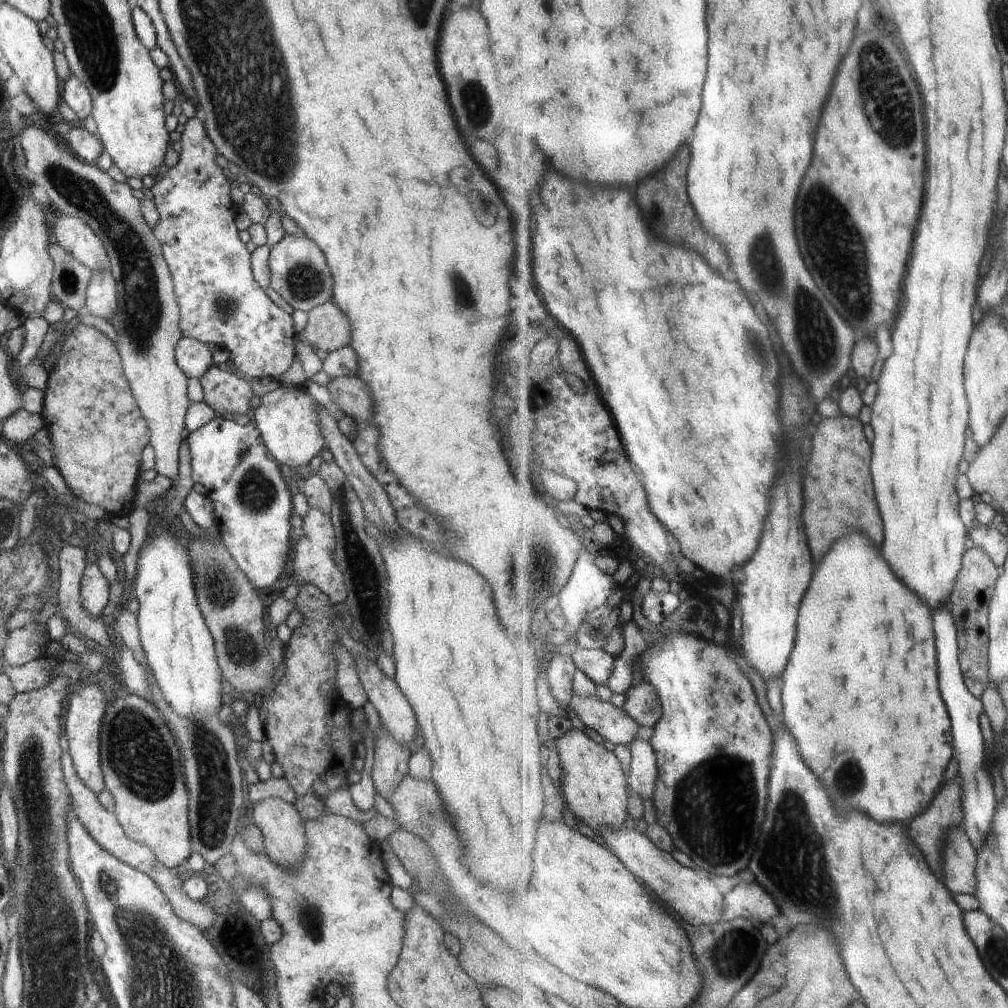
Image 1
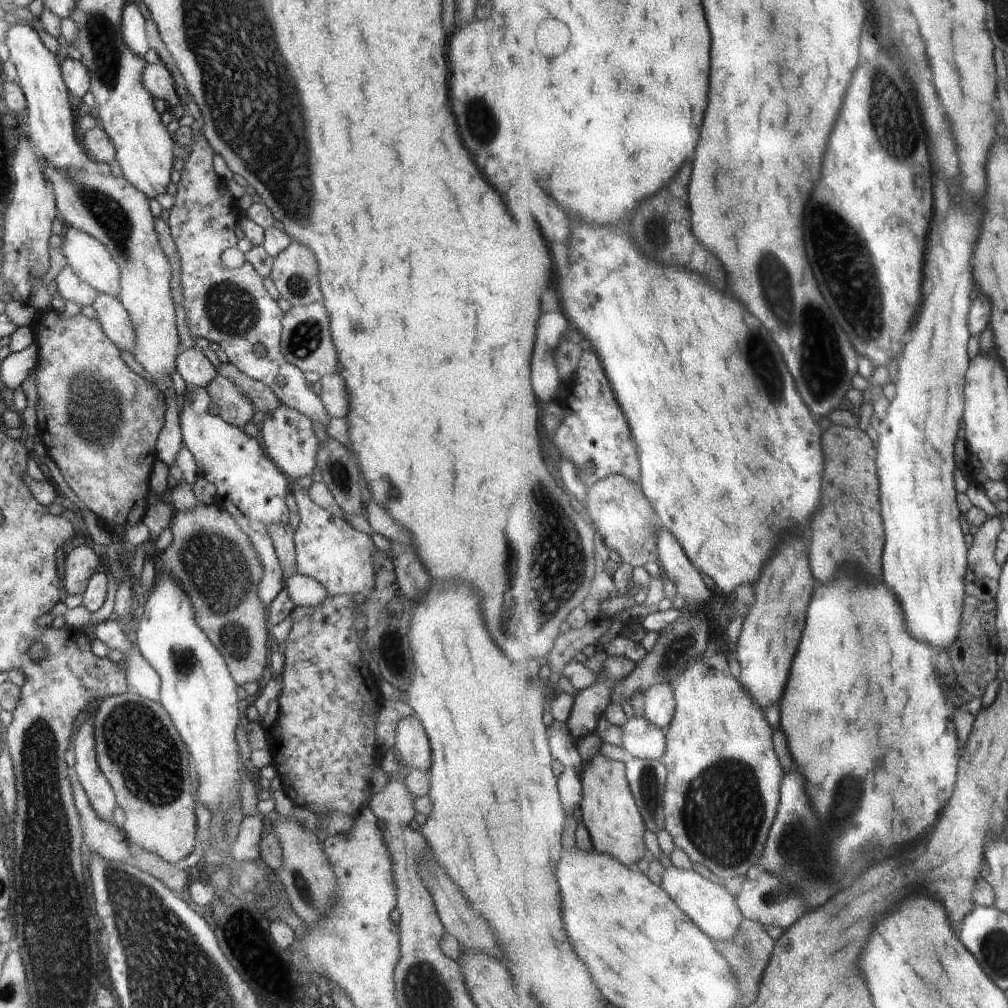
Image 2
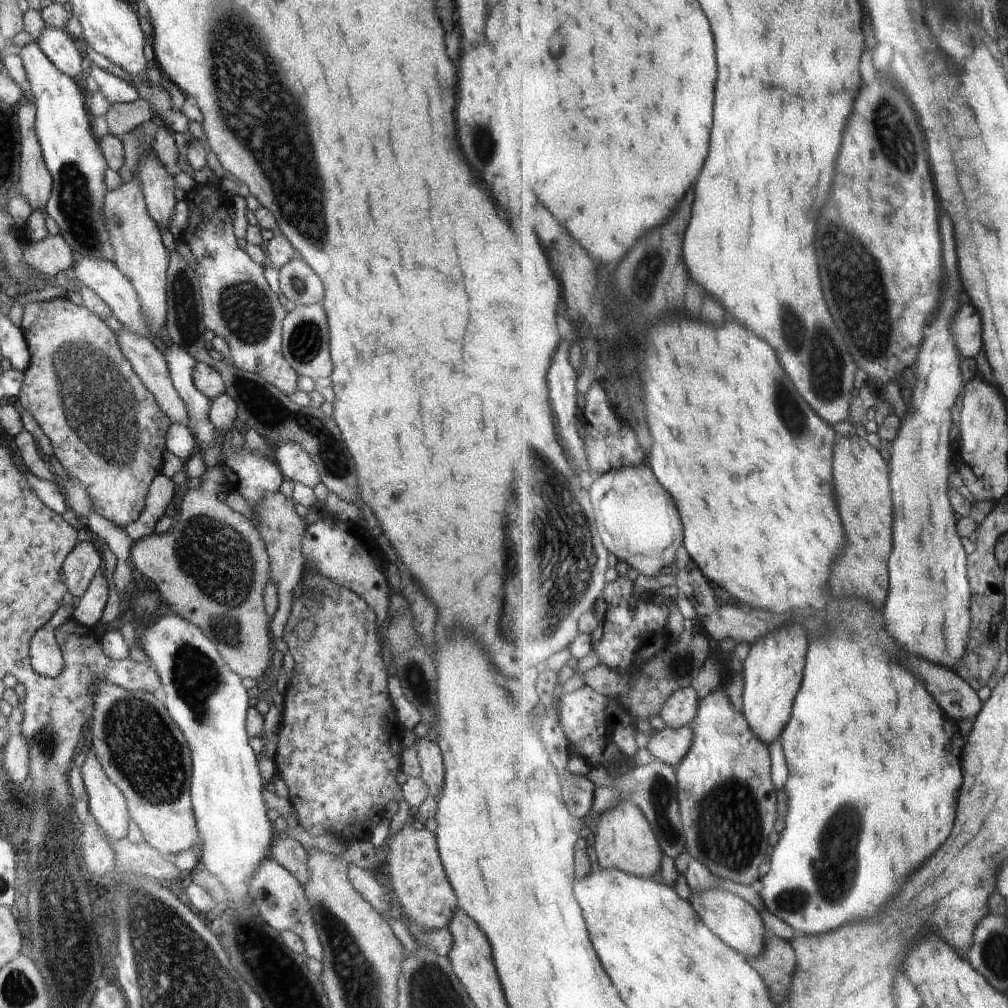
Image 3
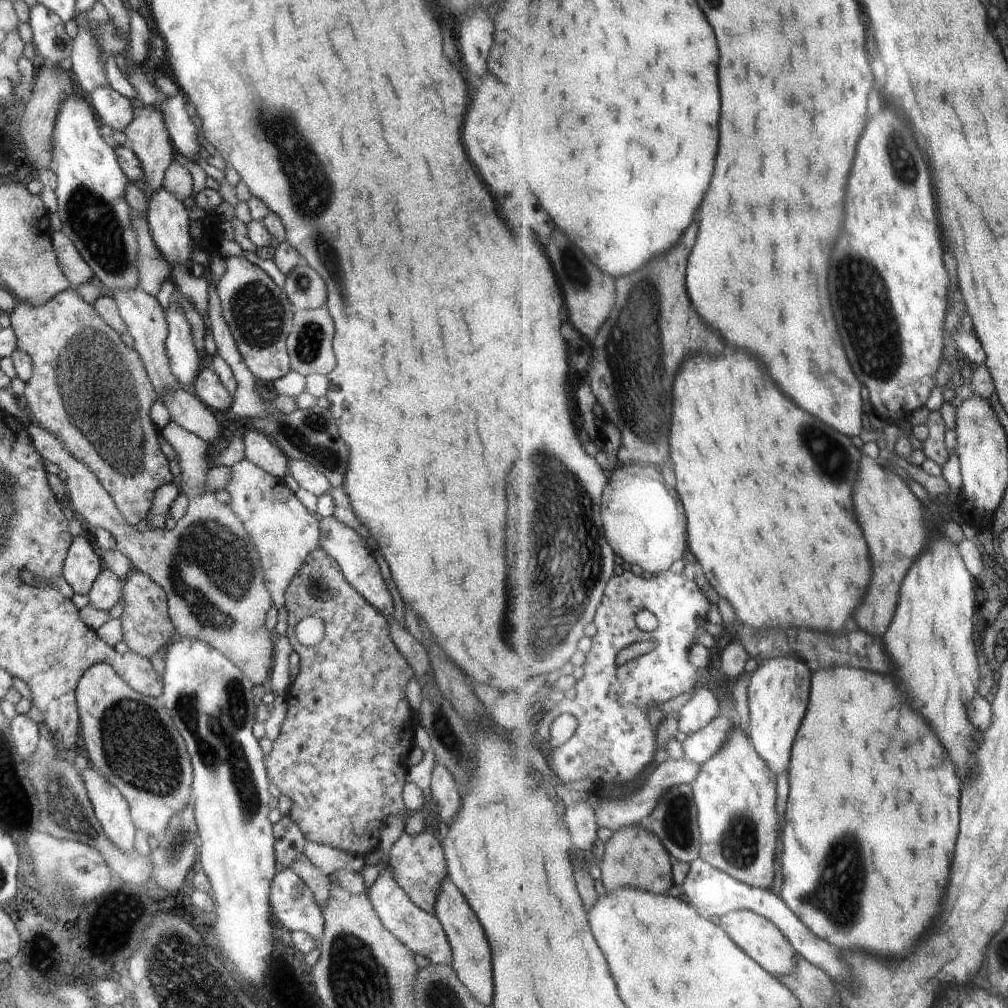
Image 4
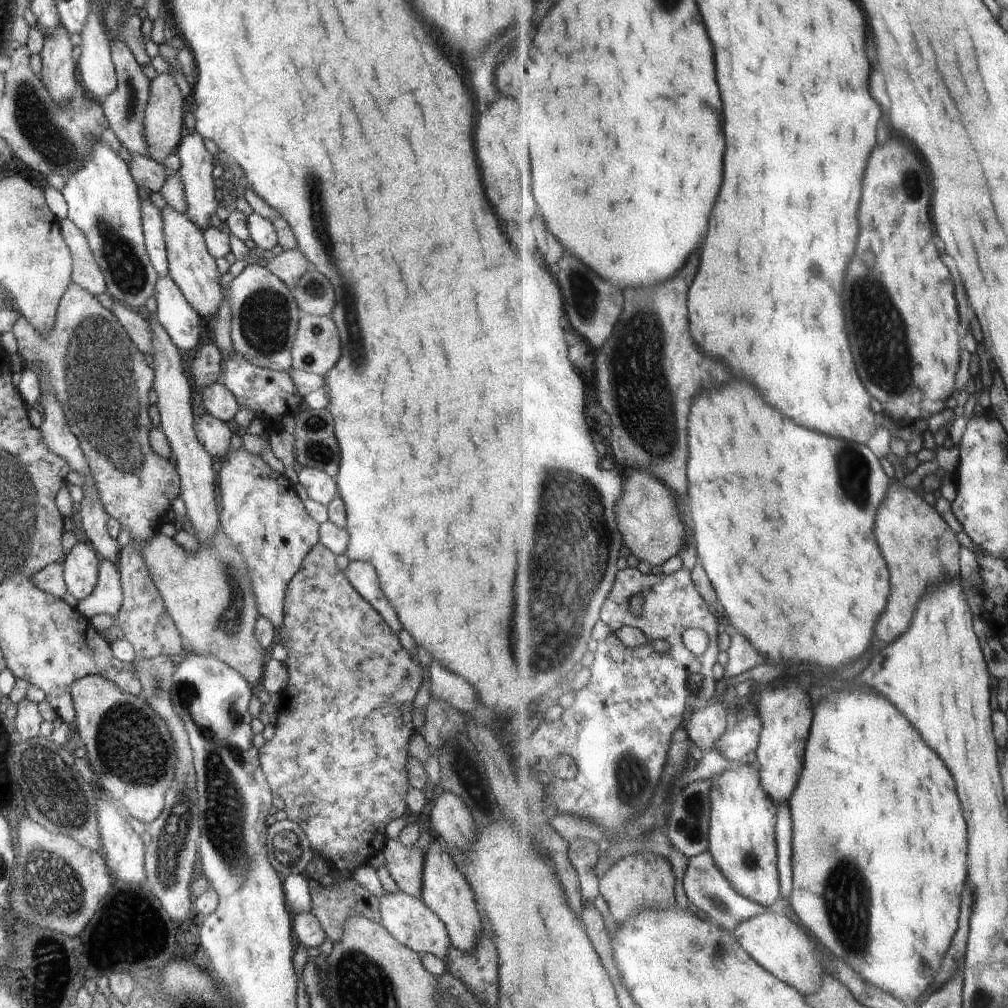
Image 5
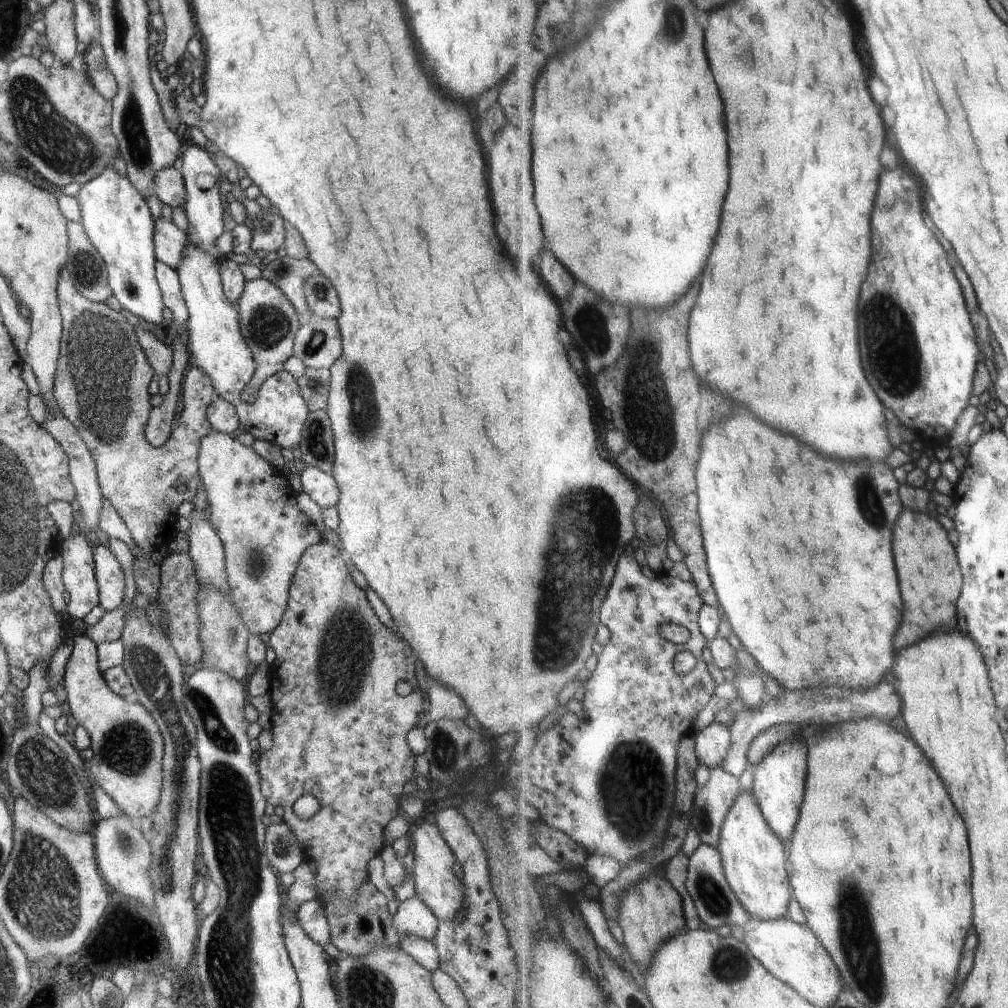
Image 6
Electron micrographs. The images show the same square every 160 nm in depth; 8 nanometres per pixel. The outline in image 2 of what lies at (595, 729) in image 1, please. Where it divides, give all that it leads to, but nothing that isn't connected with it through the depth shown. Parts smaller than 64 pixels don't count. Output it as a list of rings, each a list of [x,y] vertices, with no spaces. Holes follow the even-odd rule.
[[[634,716],[634,718],[629,717],[621,727],[623,740],[622,748],[628,751],[631,757],[662,760],[664,754],[668,752],[668,738],[666,738],[666,730],[660,728],[660,726],[656,726],[654,722],[650,722],[650,720],[644,717]]]

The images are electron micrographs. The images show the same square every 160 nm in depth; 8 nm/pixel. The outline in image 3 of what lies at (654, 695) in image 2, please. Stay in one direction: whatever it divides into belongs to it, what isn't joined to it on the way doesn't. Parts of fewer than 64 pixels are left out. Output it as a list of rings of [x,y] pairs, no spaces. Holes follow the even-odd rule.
[[[694,686],[684,688],[668,699],[668,704],[662,711],[662,719],[668,722],[668,726],[676,729],[693,725],[699,717],[701,700]]]

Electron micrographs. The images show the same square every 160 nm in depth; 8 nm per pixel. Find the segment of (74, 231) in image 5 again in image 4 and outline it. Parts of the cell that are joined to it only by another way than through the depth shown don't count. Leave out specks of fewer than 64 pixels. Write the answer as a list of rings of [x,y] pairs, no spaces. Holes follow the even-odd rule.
[[[52,231],[50,240],[52,240],[52,248],[56,252],[58,264],[60,264],[60,272],[66,276],[72,288],[80,287],[86,283],[96,283],[96,281],[92,281],[95,275],[80,256],[80,252],[77,252],[76,246],[68,240],[68,236],[64,236],[61,231]]]

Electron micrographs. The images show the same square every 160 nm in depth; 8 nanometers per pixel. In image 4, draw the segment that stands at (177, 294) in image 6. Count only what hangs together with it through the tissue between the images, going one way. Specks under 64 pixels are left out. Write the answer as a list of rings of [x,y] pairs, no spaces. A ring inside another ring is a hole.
[[[171,298],[170,306],[163,310],[168,326],[165,341],[168,366],[174,380],[180,387],[194,384],[200,371],[201,358],[198,356],[190,334],[190,324],[186,322],[176,298]]]

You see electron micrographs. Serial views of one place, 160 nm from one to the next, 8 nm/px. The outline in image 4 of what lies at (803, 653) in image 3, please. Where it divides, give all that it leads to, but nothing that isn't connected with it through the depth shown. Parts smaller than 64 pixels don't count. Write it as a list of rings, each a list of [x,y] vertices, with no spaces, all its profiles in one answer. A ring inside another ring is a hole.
[[[776,658],[768,664],[760,664],[752,675],[748,693],[751,741],[778,776],[791,771],[793,750],[808,714],[810,694],[812,670],[798,658]]]

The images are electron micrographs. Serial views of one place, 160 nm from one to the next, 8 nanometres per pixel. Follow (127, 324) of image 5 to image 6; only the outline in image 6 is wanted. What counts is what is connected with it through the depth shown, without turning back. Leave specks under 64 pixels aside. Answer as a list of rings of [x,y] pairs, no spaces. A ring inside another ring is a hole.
[[[134,315],[132,316],[132,324],[134,324],[134,332],[138,343],[146,359],[150,362],[155,376],[158,378],[162,376],[168,377],[170,370],[172,370],[173,349],[171,346],[160,342],[150,330],[146,330],[144,322],[138,320]]]

